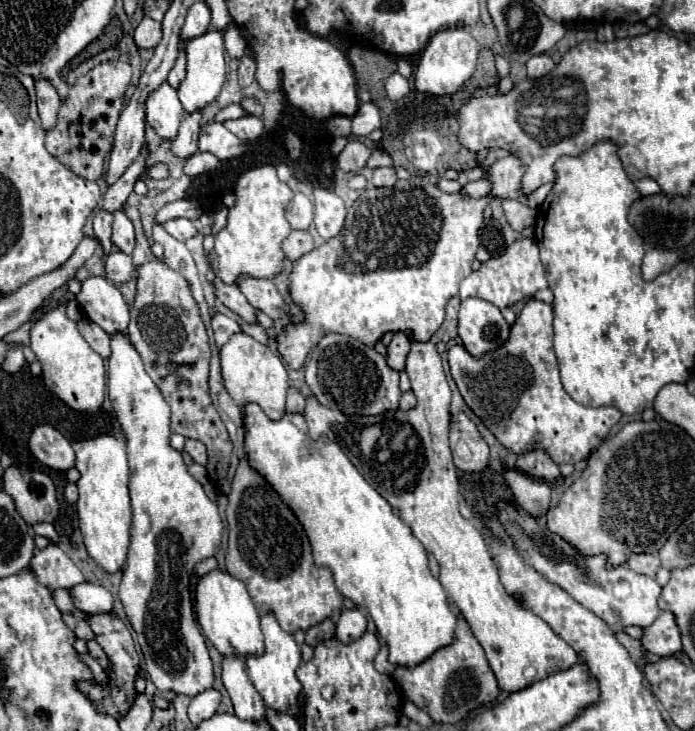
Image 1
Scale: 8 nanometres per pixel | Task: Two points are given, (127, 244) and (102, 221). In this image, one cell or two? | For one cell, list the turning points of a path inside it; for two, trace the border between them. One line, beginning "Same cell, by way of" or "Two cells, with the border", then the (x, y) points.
Two cells, with the border (113, 248), (111, 236), (114, 213)

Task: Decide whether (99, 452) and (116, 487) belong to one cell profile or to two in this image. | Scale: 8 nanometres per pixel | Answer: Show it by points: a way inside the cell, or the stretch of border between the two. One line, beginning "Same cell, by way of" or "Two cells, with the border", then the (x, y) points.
Same cell, by way of (110, 471)

